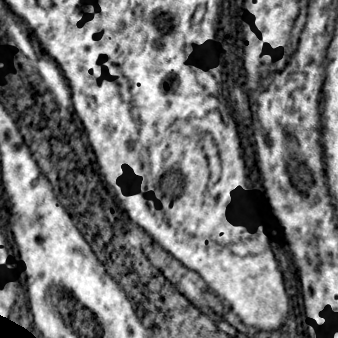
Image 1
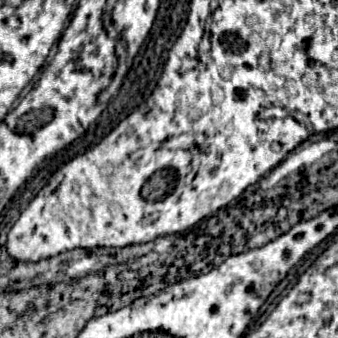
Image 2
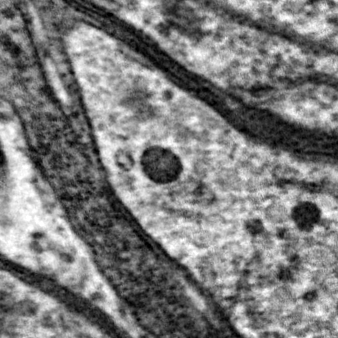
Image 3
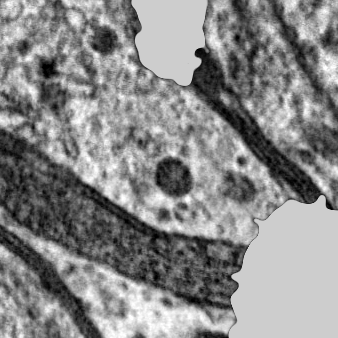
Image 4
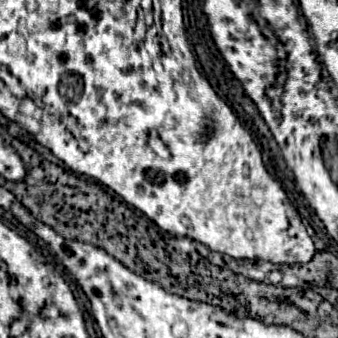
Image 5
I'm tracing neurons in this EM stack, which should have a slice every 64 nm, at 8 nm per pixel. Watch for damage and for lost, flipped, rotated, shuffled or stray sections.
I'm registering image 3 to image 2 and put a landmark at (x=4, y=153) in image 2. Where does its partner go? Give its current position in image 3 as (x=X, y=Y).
(x=151, y=2)

